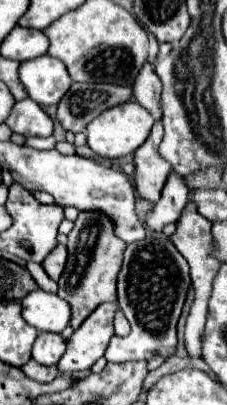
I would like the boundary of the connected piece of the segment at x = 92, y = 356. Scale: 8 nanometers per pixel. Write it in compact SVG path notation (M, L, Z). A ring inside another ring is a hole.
M117 302L101 304L71 336L67 342L67 350L63 358L59 360L61 372L79 372L89 370L109 346L109 340L113 338L113 318L119 310Z

